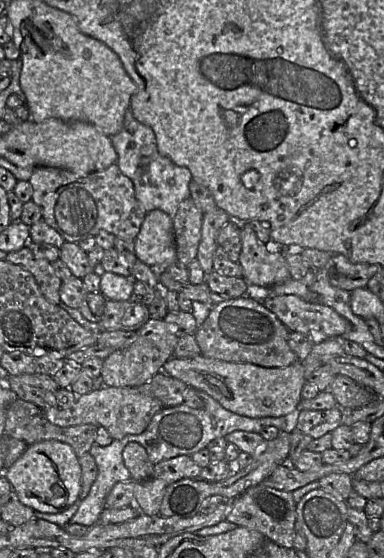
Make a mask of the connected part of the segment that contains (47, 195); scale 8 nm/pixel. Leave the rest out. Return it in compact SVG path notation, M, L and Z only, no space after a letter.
M117 164L85 177L77 177L60 168L39 166L33 169L28 181L33 189L31 200L41 208L42 219L67 242L77 243L88 237L95 237L100 231L107 231L122 239L135 240L147 214L135 197L133 182L120 171Z

